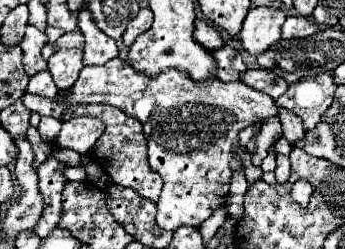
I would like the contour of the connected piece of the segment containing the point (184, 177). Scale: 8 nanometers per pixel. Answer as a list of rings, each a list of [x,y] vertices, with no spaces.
[[[119,57],[99,67],[83,67],[77,83],[71,87],[69,103],[107,103],[141,121],[149,145],[149,165],[165,181],[163,193],[159,197],[161,201],[157,201],[157,225],[167,231],[177,231],[183,225],[199,227],[215,209],[225,205],[233,177],[231,161],[241,159],[245,153],[239,143],[239,133],[245,127],[255,127],[271,117],[279,117],[281,111],[275,99],[257,89],[251,89],[243,81],[223,83],[215,79],[203,85],[195,85],[195,81],[185,77],[185,73],[177,73],[177,69],[169,69],[159,77],[143,77],[143,73],[135,73],[127,61]]]

